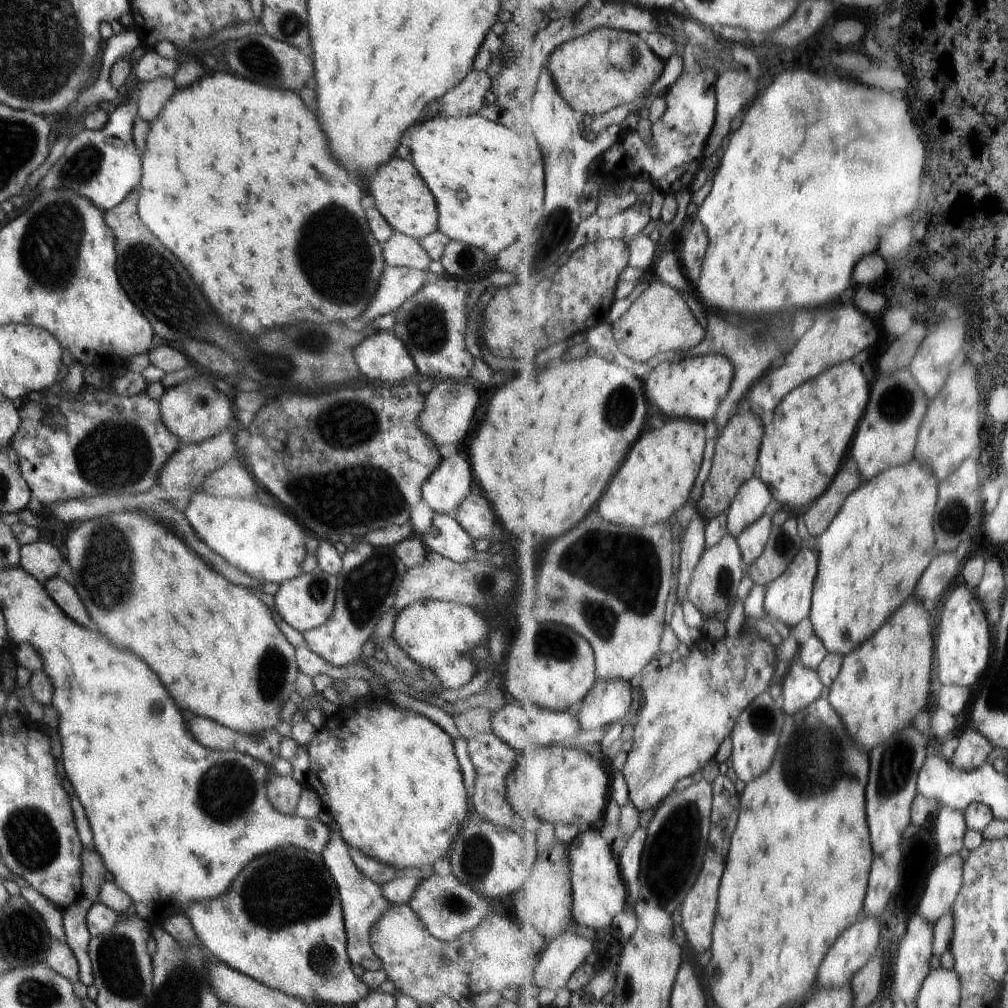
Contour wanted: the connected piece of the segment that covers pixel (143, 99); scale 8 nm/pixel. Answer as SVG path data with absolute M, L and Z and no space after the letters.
M156 78L152 82L142 81L136 104L138 104L138 118L147 123L156 122L162 114L166 102L178 92L175 82L171 78Z

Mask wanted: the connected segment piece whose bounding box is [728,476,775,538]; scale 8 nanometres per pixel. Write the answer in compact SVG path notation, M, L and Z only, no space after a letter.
M763 477L752 478L740 490L739 497L732 502L728 512L728 528L736 538L742 538L760 518L766 516L770 502L775 499L771 486L764 482Z

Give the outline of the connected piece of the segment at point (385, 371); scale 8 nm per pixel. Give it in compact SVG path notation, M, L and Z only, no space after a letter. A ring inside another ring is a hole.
M389 330L369 334L364 342L358 344L354 350L354 362L356 362L360 372L369 380L381 380L386 384L405 383L417 370L412 356L408 354L404 344Z

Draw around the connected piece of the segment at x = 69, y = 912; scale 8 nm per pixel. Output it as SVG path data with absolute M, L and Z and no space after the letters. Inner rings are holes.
M81 896L63 912L63 928L67 945L72 950L79 968L79 980L93 990L94 977L91 960L87 953L88 944L93 937L87 929L86 917L94 903Z

